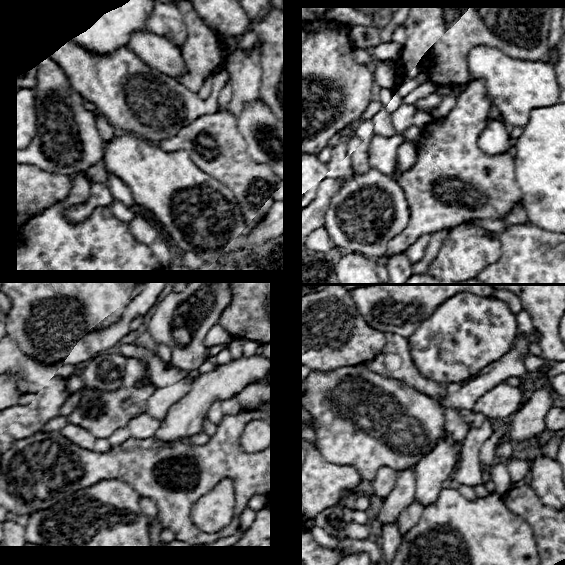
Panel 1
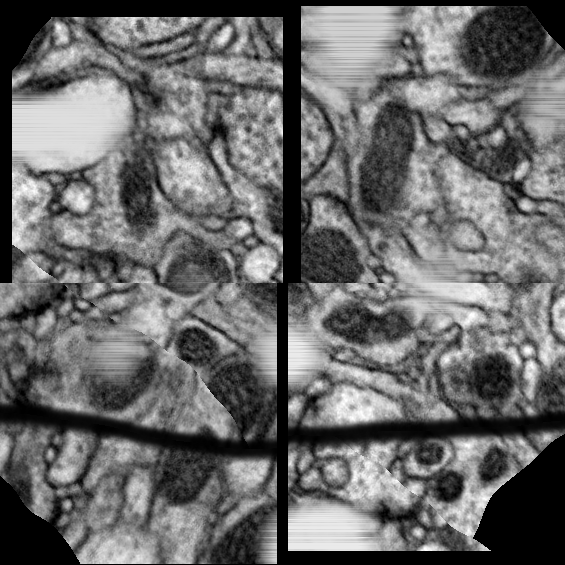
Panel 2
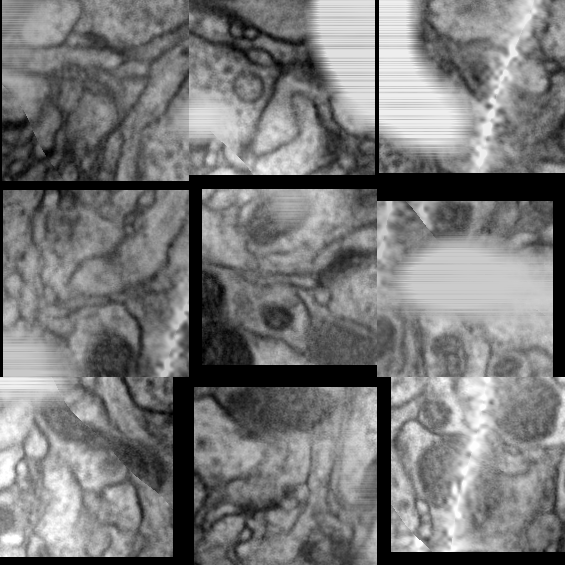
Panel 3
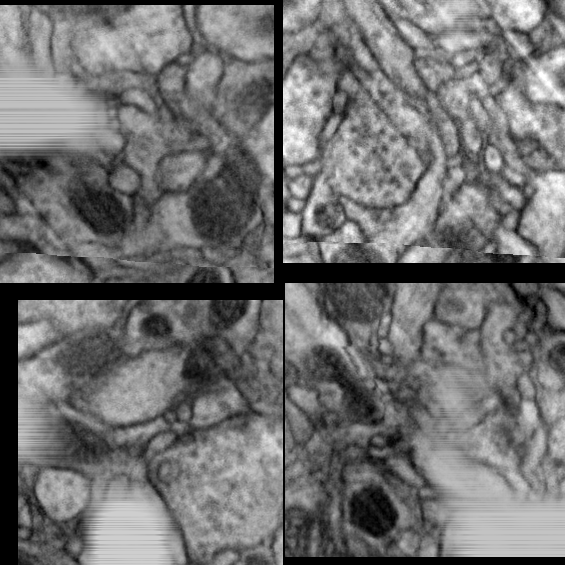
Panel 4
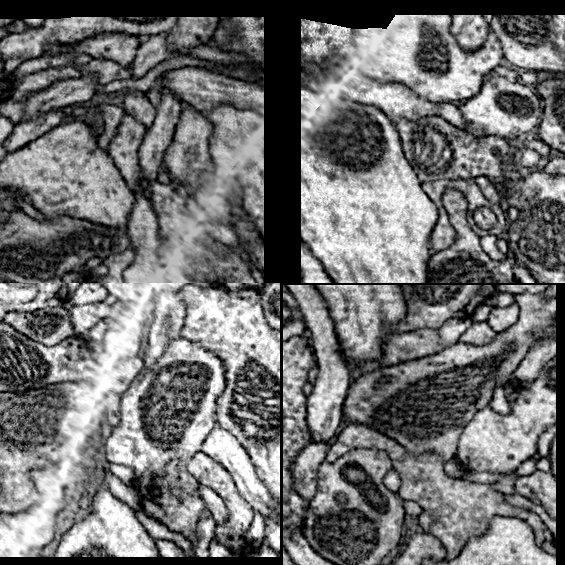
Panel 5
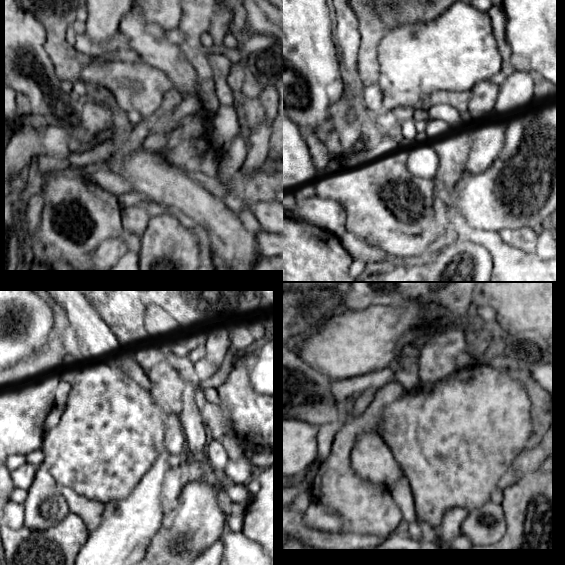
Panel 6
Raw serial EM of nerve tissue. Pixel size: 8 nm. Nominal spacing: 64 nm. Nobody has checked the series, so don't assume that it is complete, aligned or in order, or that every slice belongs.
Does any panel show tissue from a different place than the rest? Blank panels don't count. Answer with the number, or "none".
5

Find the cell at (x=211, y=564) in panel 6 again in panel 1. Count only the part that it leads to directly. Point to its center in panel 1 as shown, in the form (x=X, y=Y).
(x=383, y=483)

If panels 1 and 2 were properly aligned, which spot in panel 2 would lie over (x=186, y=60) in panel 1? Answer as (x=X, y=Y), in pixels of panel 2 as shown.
(x=136, y=454)

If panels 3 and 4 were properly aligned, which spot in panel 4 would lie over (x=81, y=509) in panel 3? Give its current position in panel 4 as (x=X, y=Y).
(x=480, y=348)

